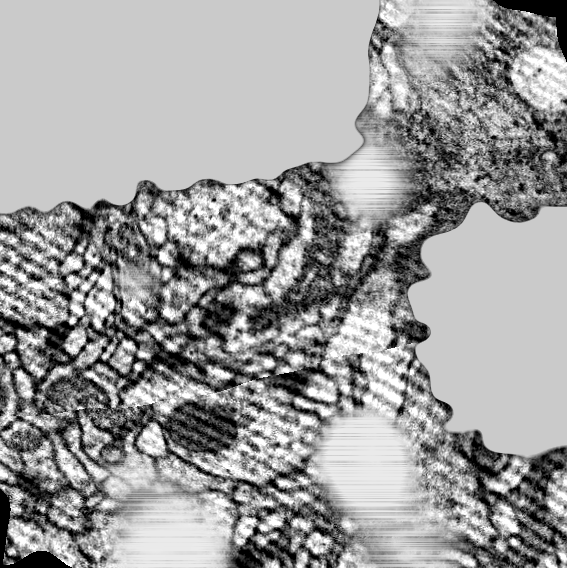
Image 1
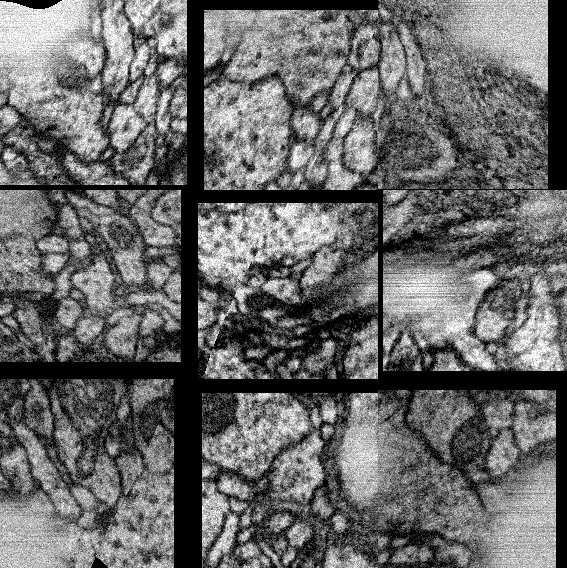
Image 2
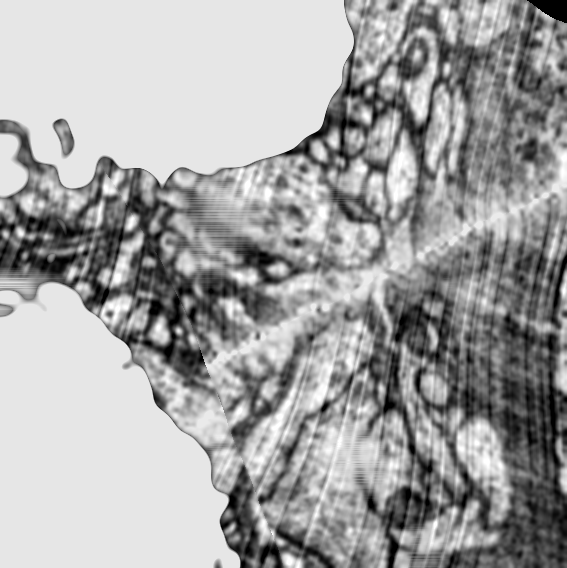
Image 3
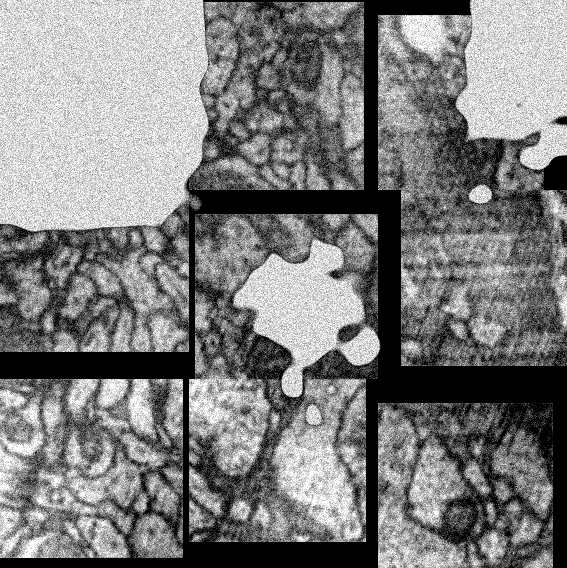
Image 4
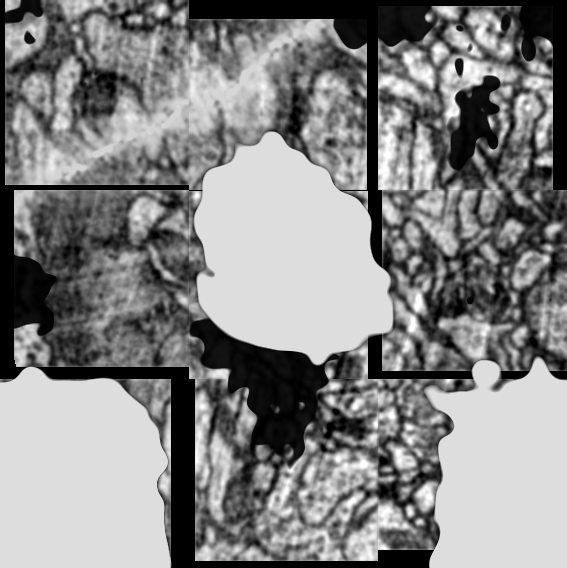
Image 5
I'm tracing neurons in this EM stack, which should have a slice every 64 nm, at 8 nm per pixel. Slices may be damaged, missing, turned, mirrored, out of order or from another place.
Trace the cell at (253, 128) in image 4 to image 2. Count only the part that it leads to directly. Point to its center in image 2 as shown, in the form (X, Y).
(305, 125)

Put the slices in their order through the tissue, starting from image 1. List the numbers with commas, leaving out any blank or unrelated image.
1, 2, 3, 5, 4

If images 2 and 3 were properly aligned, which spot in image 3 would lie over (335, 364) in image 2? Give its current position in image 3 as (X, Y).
(298, 351)

